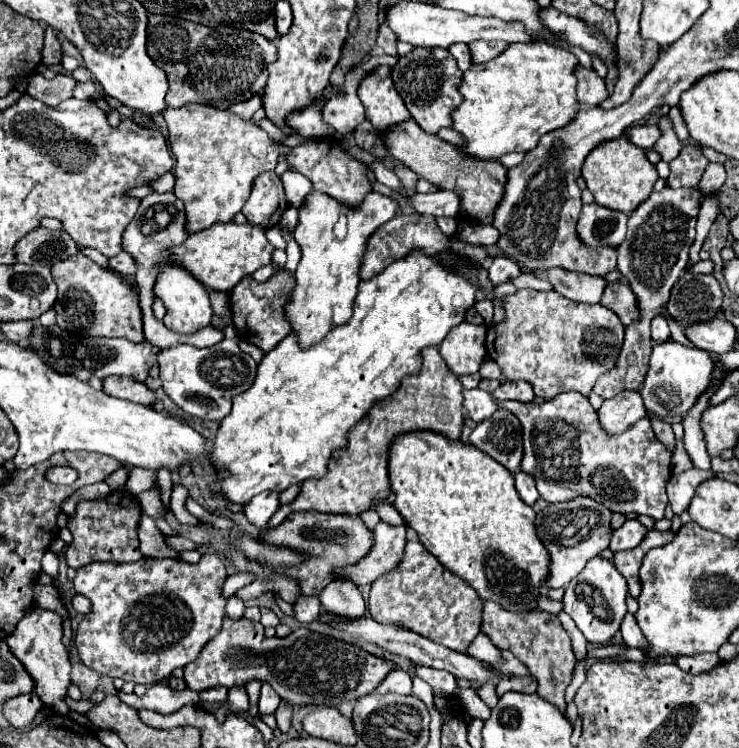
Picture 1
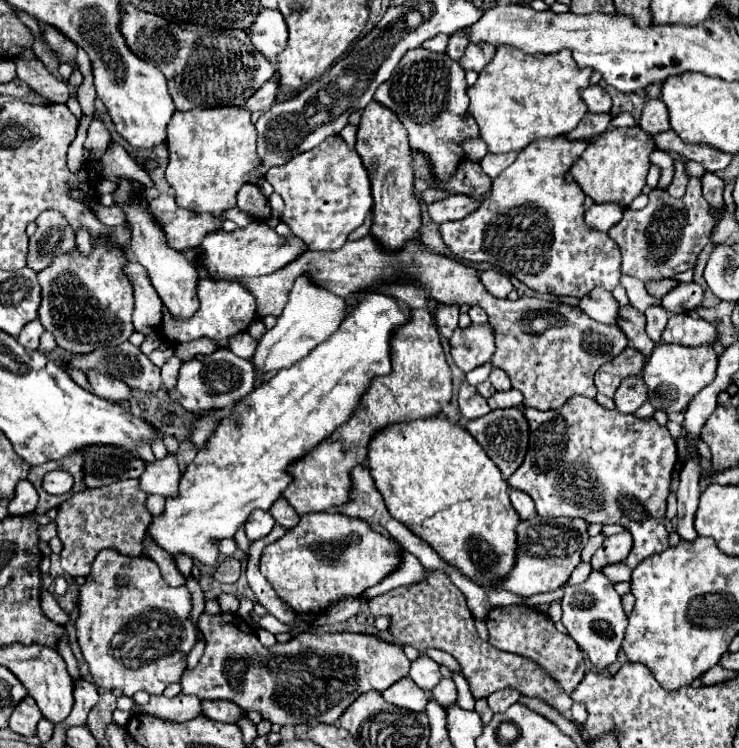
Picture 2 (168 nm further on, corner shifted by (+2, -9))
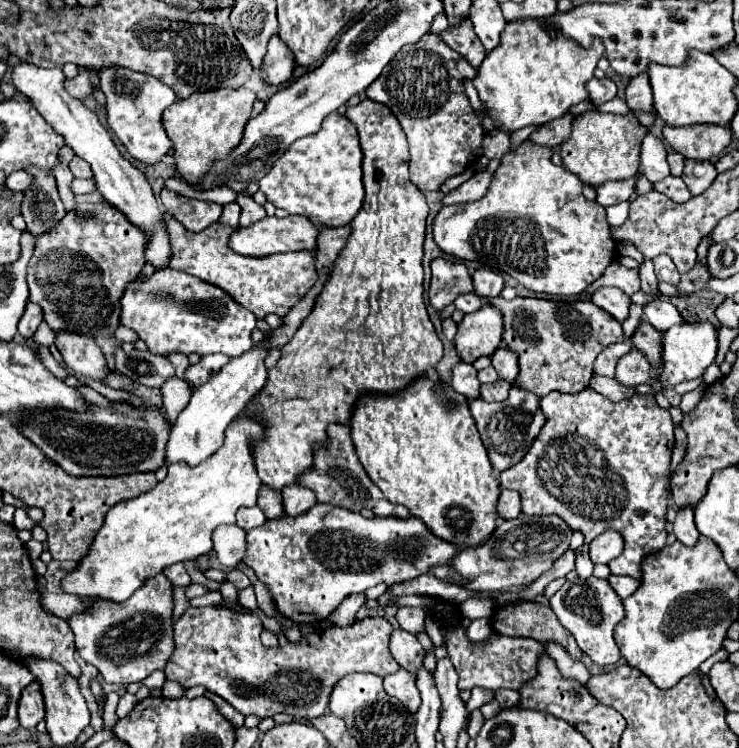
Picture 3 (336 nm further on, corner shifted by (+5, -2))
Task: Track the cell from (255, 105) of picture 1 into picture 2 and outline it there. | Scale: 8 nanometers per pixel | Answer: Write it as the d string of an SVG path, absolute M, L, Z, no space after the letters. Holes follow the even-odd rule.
M270 80L268 84L264 84L258 92L254 92L252 96L250 96L250 100L246 102L246 110L248 112L264 112L264 110L268 110L272 104L274 104L274 100L276 100L276 94L278 94L278 82L276 80Z

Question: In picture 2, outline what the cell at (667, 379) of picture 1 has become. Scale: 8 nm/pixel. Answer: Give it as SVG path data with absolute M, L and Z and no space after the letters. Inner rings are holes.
M658 344L650 358L646 360L642 378L648 386L648 400L656 410L666 414L670 412L684 412L692 396L696 396L704 386L708 386L716 376L718 356L710 346L700 348L686 348L676 344Z

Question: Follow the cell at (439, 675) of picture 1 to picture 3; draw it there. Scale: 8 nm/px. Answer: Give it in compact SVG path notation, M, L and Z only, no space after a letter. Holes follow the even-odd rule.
M395 629L391 633L389 649L391 649L391 655L395 657L395 661L409 673L415 673L419 667L423 667L425 649L411 633L405 633L403 629Z

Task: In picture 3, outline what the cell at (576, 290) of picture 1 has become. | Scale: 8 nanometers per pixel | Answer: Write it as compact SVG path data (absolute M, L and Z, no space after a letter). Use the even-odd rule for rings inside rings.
M601 287L593 293L593 303L601 309L605 309L609 315L613 315L619 323L623 323L629 317L629 305L631 297L625 295L617 287Z

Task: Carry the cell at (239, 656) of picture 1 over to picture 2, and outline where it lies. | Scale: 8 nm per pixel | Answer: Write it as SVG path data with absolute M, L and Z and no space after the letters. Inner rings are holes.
M220 612L220 614L200 614L198 626L204 634L206 648L204 654L194 670L186 670L180 684L182 692L190 696L198 696L200 700L230 700L238 704L242 710L258 710L264 718L268 718L272 724L286 726L286 724L308 724L308 722L324 722L334 724L346 708L364 692L376 690L384 692L390 688L396 680L408 676L410 660L402 652L398 644L386 644L384 640L376 636L364 636L364 634L310 634L302 632L288 640L286 644L274 644L270 648L264 648L260 640L256 638L252 626L238 618L238 614Z

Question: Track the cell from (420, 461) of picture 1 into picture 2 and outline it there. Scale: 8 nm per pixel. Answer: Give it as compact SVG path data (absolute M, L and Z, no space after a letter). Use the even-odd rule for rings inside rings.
M444 414L430 420L392 424L372 438L368 468L392 518L402 522L412 534L422 536L444 562L468 580L478 580L486 592L502 590L500 580L504 580L504 576L512 572L512 564L516 564L516 526L520 524L520 516L516 516L512 508L506 478L462 426L450 424Z

